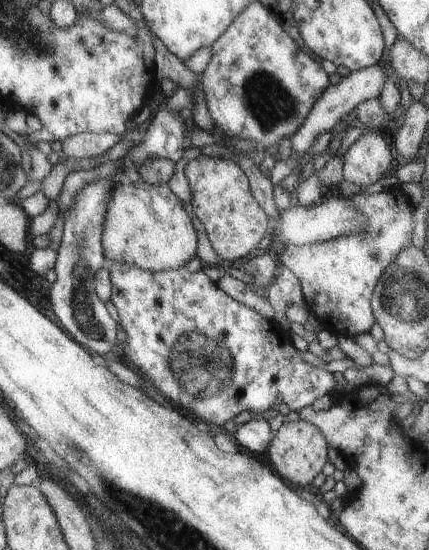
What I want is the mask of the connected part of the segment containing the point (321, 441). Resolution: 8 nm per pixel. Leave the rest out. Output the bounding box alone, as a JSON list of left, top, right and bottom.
[266,420,329,485]

